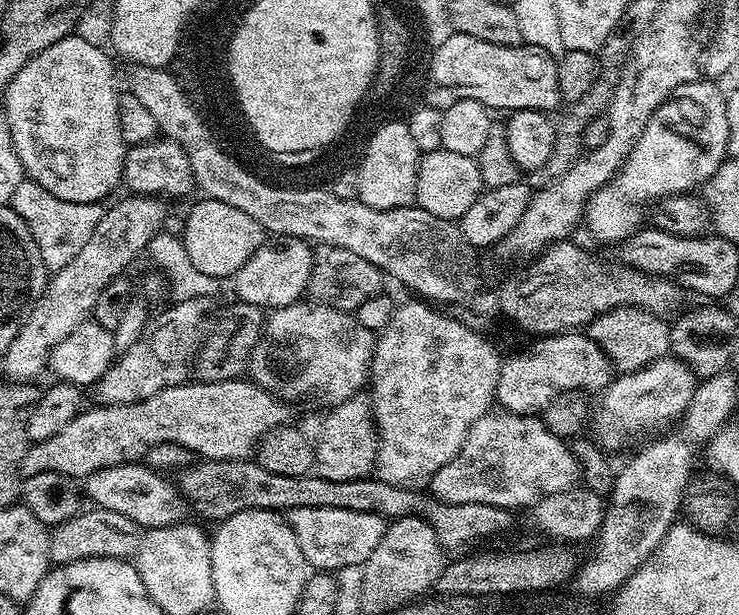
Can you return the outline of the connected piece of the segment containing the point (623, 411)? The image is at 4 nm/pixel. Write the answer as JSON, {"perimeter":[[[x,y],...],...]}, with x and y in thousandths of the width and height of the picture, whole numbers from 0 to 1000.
{"perimeter":[[[909,576],[890,580],[880,589],[874,597],[862,605],[846,605],[835,610],[821,631],[811,639],[812,659],[805,659],[804,683],[806,676],[805,714],[813,724],[839,722],[848,709],[861,709],[865,702],[871,702],[876,696],[882,696],[886,689],[899,689],[903,683],[913,685],[926,675],[926,668],[934,660],[934,647],[939,647],[939,634],[945,623],[945,613],[931,598],[924,587]]]}

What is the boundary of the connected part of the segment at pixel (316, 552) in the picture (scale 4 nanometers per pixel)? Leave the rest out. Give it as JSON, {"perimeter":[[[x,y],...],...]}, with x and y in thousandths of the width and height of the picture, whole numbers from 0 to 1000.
{"perimeter":[[[414,823],[409,829],[388,828],[387,844],[396,859],[415,922],[445,933],[459,932],[459,924],[486,925],[501,907],[506,888],[517,881],[522,857],[521,841],[495,836],[484,829],[457,829],[447,823]]]}

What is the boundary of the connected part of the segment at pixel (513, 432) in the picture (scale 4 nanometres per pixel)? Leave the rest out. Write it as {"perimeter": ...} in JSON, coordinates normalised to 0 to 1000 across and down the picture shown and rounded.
{"perimeter":[[[683,667],[656,668],[639,686],[628,704],[625,732],[598,764],[586,771],[583,785],[601,787],[606,800],[622,800],[621,818],[652,816],[654,820],[674,820],[679,826],[700,829],[698,826],[719,828],[721,820],[735,813],[744,803],[769,800],[781,792],[786,779],[786,754],[779,746],[773,727],[762,714],[754,711],[736,691],[729,675],[704,675]]]}

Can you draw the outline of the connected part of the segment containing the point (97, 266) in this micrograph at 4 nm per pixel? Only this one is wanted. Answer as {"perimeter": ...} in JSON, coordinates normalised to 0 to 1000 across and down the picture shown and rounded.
{"perimeter":[[[183,315],[169,317],[169,325],[162,325],[157,333],[142,337],[138,348],[138,361],[127,367],[127,380],[119,384],[119,392],[110,397],[101,420],[87,424],[87,429],[74,437],[65,450],[65,462],[60,476],[51,485],[51,491],[41,504],[41,511],[32,520],[32,528],[24,537],[19,556],[8,569],[3,582],[5,592],[4,610],[16,621],[49,621],[53,611],[62,605],[68,592],[68,580],[73,563],[84,556],[84,550],[95,550],[106,530],[114,527],[123,515],[127,504],[127,491],[133,491],[133,478],[154,452],[169,447],[173,434],[195,410],[195,402],[204,398],[211,382],[223,369],[222,332],[223,327],[214,319],[185,319]]]}

